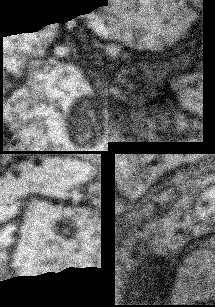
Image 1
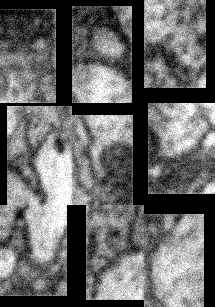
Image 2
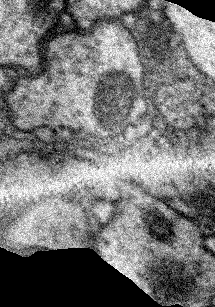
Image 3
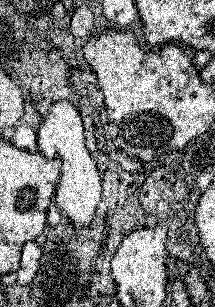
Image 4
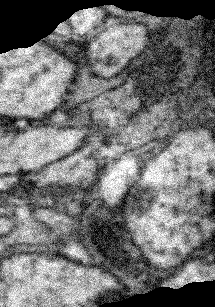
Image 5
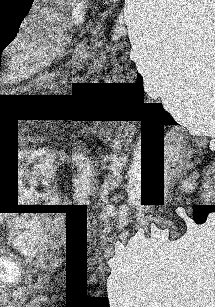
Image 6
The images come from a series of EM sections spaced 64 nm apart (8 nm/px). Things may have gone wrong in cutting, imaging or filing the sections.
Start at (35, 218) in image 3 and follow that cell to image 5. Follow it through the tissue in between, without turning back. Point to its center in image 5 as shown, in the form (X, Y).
(116, 46)

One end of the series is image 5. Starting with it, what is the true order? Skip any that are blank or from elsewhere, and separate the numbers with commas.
5, 6, 2, 1, 4, 3

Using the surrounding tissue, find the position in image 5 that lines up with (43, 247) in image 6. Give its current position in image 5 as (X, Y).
(199, 153)

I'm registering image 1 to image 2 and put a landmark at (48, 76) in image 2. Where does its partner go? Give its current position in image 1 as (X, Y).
(137, 212)

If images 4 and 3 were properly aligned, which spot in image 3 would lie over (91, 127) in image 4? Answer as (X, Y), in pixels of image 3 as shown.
(95, 151)

